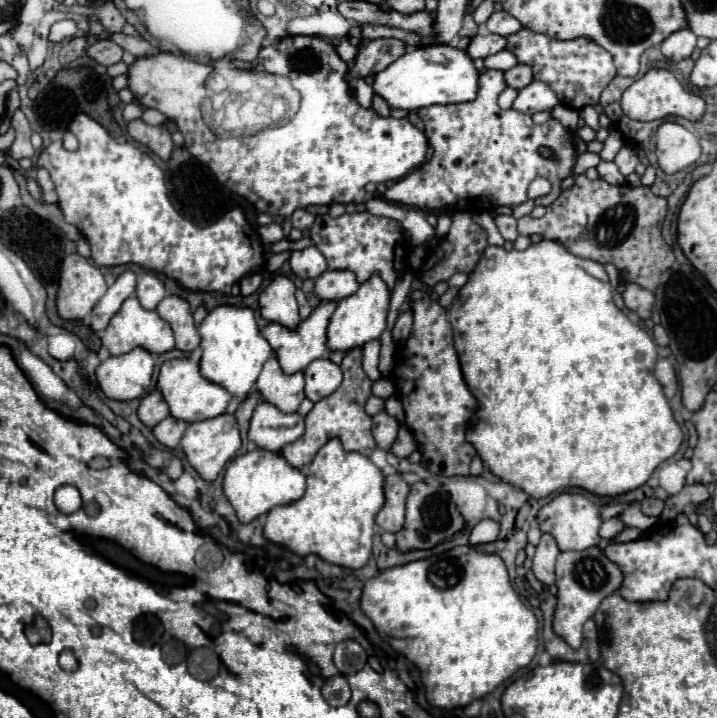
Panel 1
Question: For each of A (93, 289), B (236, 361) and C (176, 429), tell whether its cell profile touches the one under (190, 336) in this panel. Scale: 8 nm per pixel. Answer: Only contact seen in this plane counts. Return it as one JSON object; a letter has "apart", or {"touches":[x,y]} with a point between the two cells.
{"A":"apart","B":{"touches":[198,335]},"C":"apart"}

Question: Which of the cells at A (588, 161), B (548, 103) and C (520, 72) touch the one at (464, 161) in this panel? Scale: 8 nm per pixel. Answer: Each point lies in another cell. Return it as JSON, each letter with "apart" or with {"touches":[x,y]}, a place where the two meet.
{"A":{"touches":[575,164]},"B":{"touches":[521,112]},"C":{"touches":[504,79]}}

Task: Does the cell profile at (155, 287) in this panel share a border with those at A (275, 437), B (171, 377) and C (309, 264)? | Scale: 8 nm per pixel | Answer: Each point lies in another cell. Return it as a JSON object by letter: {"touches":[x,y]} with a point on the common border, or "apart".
{"A":"apart","B":"apart","C":"apart"}

